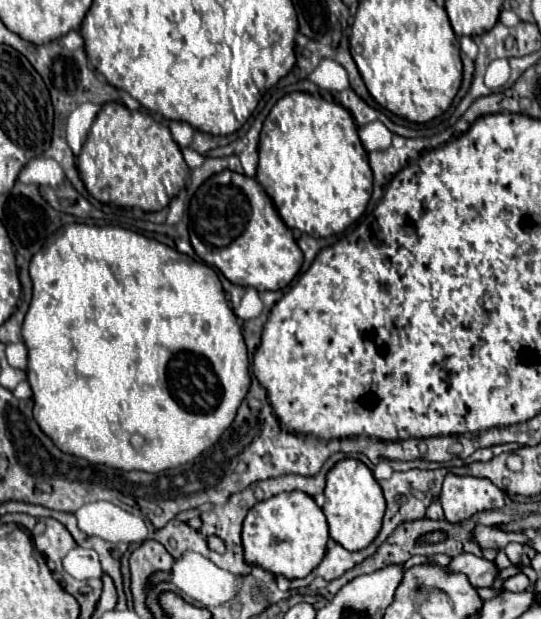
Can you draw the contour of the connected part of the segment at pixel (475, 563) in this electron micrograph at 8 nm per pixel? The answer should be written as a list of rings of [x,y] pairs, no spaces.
[[[473,554],[453,556],[453,560],[449,562],[449,566],[445,566],[445,570],[465,574],[473,588],[493,586],[493,580],[497,576],[497,570],[495,570],[493,562],[489,562],[485,558],[479,558],[479,556],[473,556]]]

